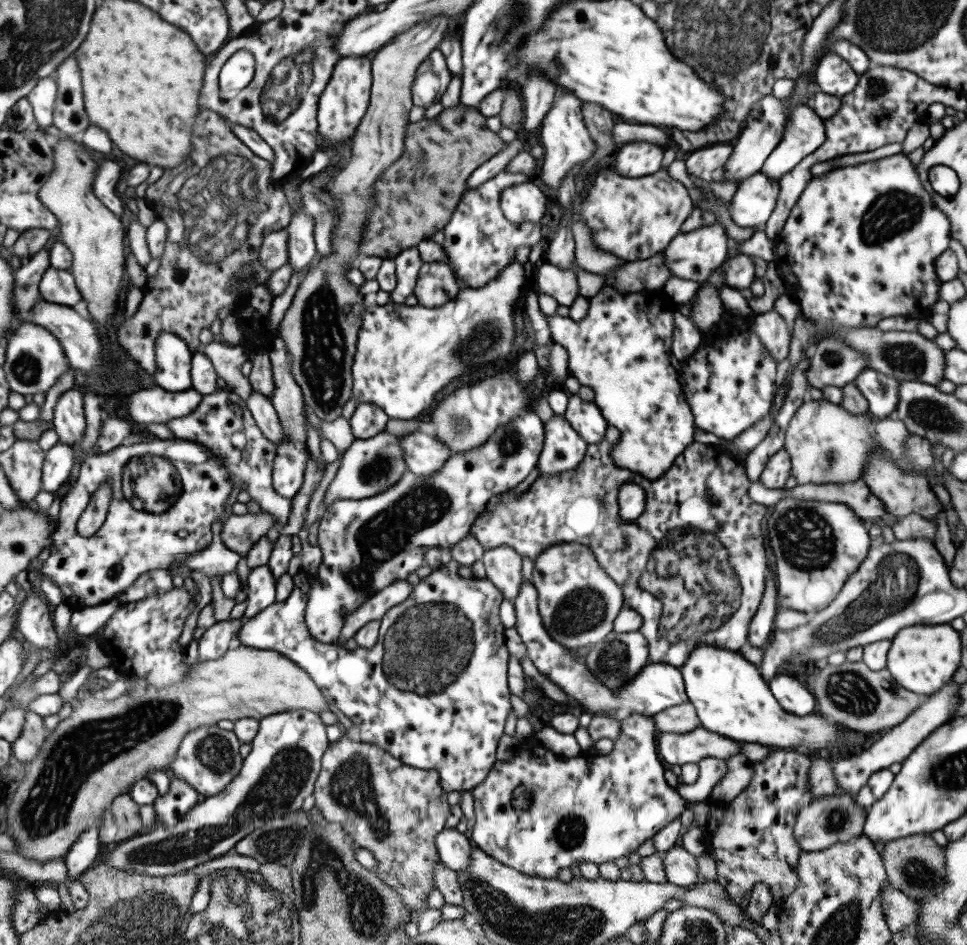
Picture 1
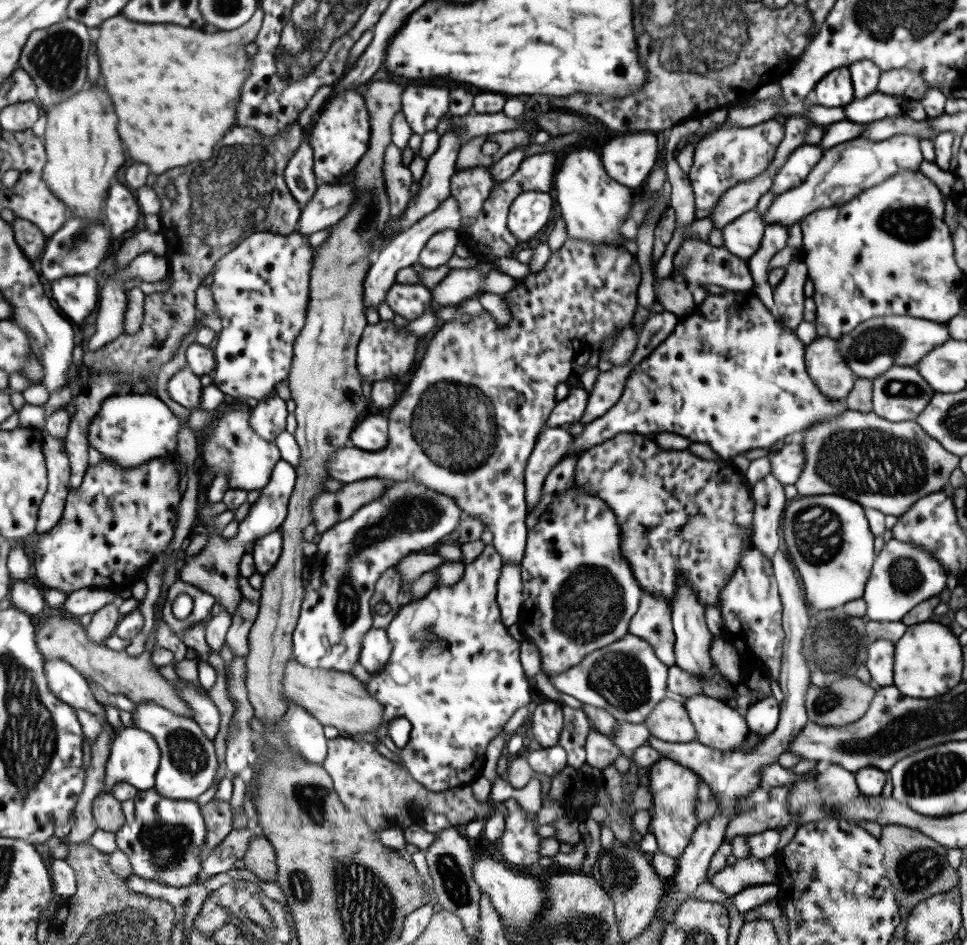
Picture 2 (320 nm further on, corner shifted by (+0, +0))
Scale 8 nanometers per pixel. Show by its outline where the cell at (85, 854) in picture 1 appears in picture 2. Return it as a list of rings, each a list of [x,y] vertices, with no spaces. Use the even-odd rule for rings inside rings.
[[[133,726],[124,727],[113,733],[110,751],[103,774],[103,789],[100,793],[110,793],[117,782],[125,782],[137,791],[153,788],[155,772],[160,759],[160,750],[155,739],[148,733]]]

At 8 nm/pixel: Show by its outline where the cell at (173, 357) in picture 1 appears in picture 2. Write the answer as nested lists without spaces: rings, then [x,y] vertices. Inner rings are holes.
[[[185,365],[168,380],[165,390],[173,402],[187,409],[197,409],[200,403],[199,377]]]

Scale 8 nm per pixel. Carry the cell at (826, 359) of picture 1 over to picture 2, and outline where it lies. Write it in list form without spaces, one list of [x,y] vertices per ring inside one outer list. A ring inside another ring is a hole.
[[[889,315],[860,322],[838,340],[839,354],[856,377],[873,379],[891,366],[915,367],[921,358],[935,346],[951,339],[946,323],[933,322],[907,315]]]

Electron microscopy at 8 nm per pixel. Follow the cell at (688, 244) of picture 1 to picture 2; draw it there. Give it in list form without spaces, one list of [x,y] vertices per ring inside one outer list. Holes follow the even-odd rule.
[[[753,208],[721,228],[723,247],[740,259],[747,259],[758,251],[763,232],[761,216]]]

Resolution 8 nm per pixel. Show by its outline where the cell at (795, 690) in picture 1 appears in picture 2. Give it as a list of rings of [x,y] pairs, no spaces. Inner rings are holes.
[[[772,696],[757,697],[745,712],[748,730],[757,734],[770,734],[778,722],[779,705]]]

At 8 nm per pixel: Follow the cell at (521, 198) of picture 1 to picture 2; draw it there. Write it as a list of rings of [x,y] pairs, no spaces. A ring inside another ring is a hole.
[[[526,191],[519,194],[506,213],[506,228],[517,241],[527,241],[545,226],[553,210],[548,193]]]

